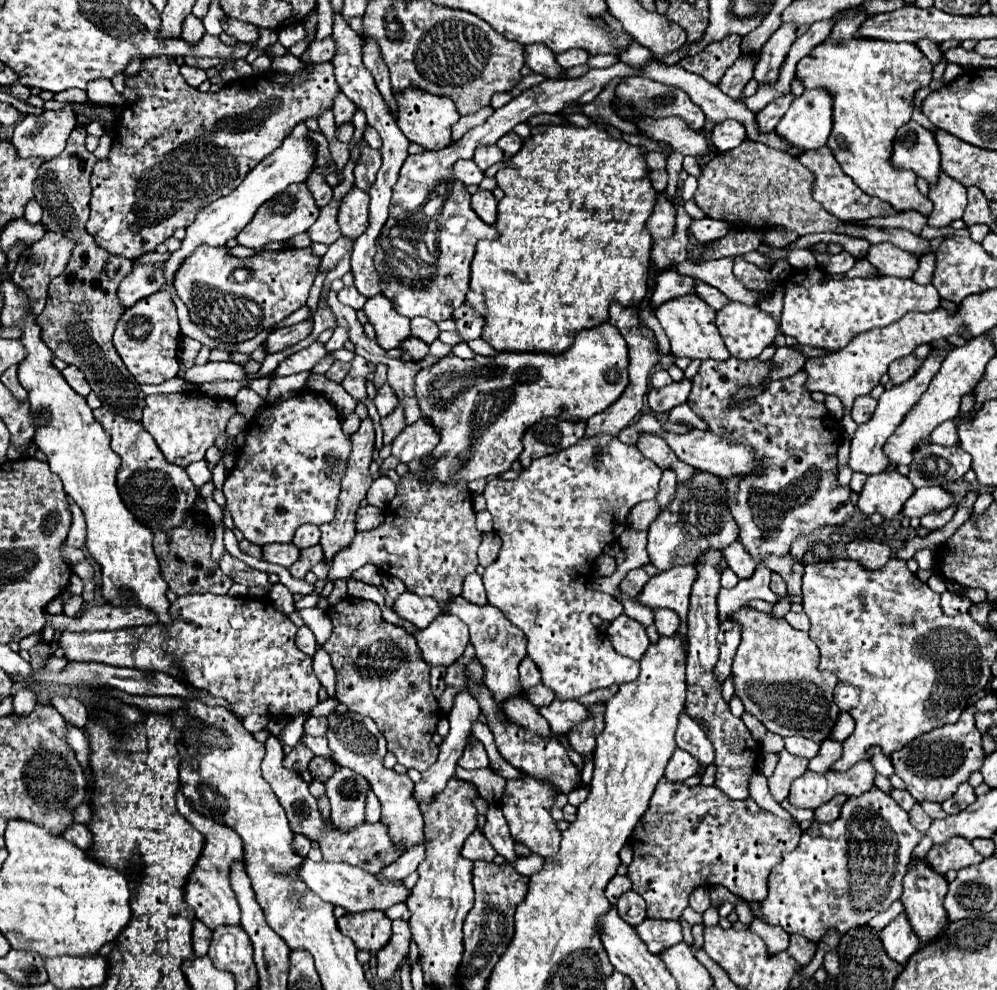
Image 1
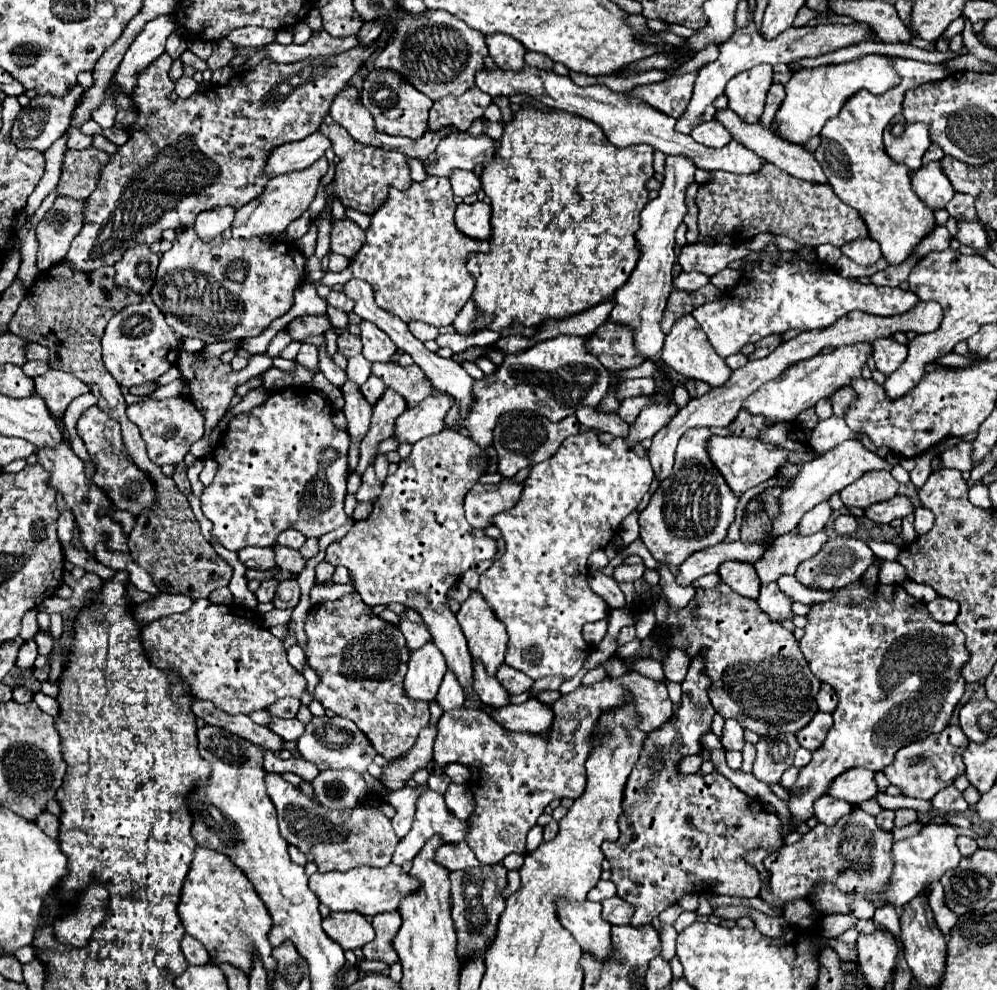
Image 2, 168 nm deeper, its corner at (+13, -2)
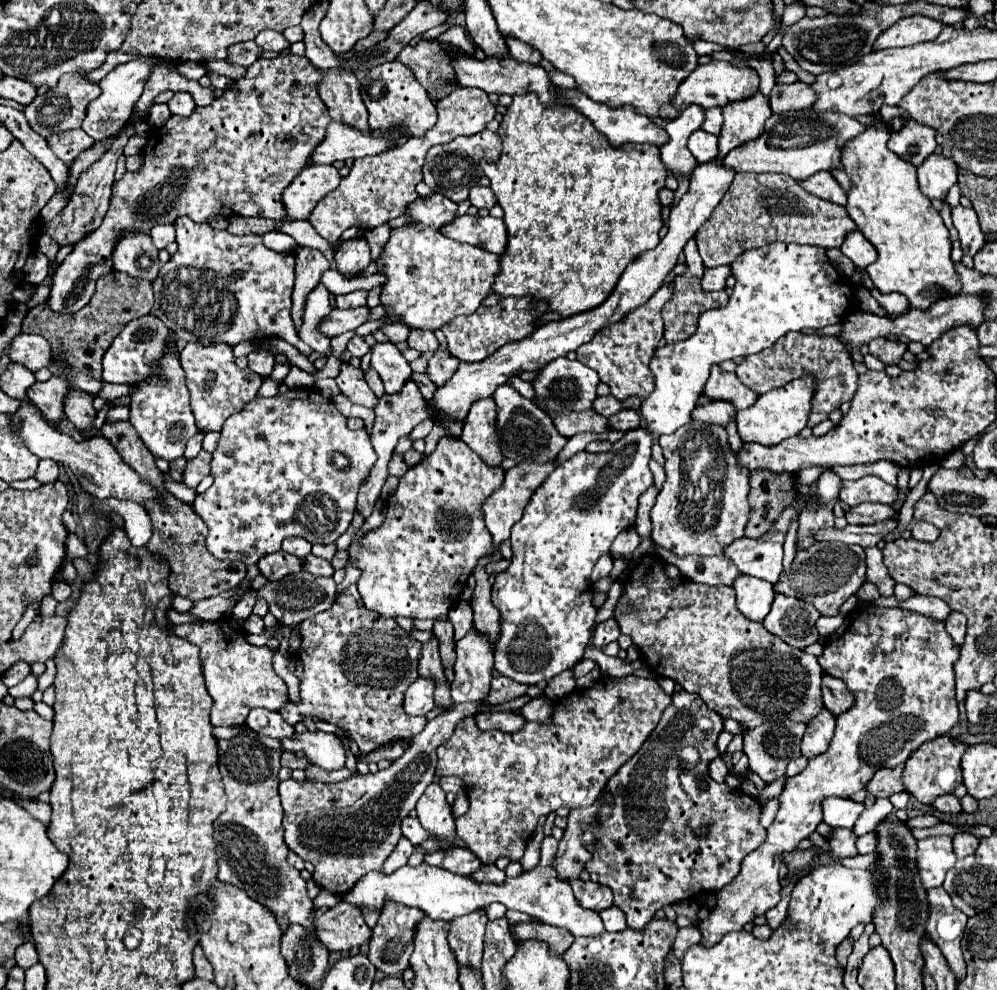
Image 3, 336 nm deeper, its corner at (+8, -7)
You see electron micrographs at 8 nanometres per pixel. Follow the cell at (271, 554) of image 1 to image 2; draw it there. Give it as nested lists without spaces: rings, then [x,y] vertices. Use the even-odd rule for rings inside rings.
[[[275,546],[275,556],[277,556],[277,566],[281,570],[287,570],[291,574],[299,574],[305,568],[305,558],[301,556],[299,550],[293,548],[283,548],[283,546]]]

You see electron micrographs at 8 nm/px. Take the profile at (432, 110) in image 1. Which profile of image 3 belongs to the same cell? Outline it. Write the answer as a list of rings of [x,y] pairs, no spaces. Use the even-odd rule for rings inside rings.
[[[398,61],[382,63],[368,71],[368,75],[362,79],[362,99],[370,113],[368,123],[372,129],[400,129],[408,137],[422,137],[426,131],[430,131],[436,123],[436,107],[434,101],[428,97],[426,89],[416,81],[412,71],[404,67]]]

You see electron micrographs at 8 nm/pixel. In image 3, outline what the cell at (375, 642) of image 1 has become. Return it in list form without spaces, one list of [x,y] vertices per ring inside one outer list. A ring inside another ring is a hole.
[[[350,585],[328,611],[302,623],[302,645],[296,655],[304,665],[304,677],[300,679],[302,703],[286,703],[280,709],[288,723],[296,723],[296,717],[300,719],[302,715],[318,717],[346,729],[360,751],[374,751],[380,745],[392,741],[410,741],[426,727],[426,717],[412,717],[404,711],[404,691],[418,677],[416,667],[420,657],[420,643],[414,641],[394,619],[386,619],[364,609],[356,585]]]

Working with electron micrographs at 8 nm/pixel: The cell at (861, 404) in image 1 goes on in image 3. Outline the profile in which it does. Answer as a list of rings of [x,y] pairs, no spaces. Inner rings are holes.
[[[788,333],[780,337],[772,347],[748,355],[736,369],[738,379],[752,389],[754,393],[762,395],[766,391],[772,391],[776,387],[782,387],[784,383],[802,377],[804,373],[816,375],[816,395],[812,399],[812,411],[808,427],[814,427],[816,423],[828,419],[828,415],[838,409],[842,403],[852,401],[856,387],[858,387],[858,373],[854,371],[852,357],[848,351],[844,351],[842,343],[836,343],[832,337],[820,337],[820,335],[806,335],[806,333]]]

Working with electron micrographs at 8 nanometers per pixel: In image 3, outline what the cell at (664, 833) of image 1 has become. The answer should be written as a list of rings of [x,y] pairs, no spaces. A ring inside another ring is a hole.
[[[678,691],[672,695],[672,705],[664,711],[654,733],[650,733],[640,751],[626,761],[606,785],[616,803],[600,809],[600,823],[596,827],[598,843],[592,845],[592,859],[586,863],[586,871],[598,873],[600,885],[612,889],[614,905],[626,911],[628,927],[632,929],[644,929],[654,913],[666,905],[686,899],[696,901],[706,893],[720,891],[740,873],[744,857],[766,839],[766,829],[760,825],[760,801],[726,783],[716,783],[708,775],[708,761],[718,757],[716,739],[722,729],[724,719],[720,719],[716,711],[710,711],[700,695]],[[684,747],[696,747],[700,753],[700,761],[692,769],[682,767],[680,751]],[[700,827],[708,827],[708,831],[696,835]]]

